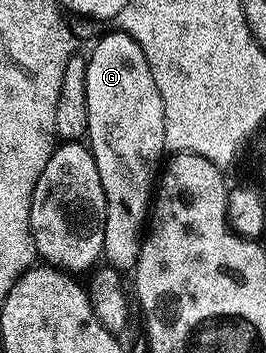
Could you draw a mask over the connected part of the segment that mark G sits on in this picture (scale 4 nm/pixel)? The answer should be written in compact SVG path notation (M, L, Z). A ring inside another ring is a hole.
M118 29L111 31L103 40L100 38L94 44L96 47L92 49L91 55L86 56L85 93L89 101L86 142L97 161L101 189L105 189L107 224L102 258L116 271L127 273L134 268L135 258L139 256L139 245L143 242L144 227L148 222L149 208L153 203L157 168L165 155L165 107L161 105L161 95L157 93L157 85L153 85L149 63L145 61L145 53L141 53L141 47L137 45L137 41L133 41L133 37L129 37Z

